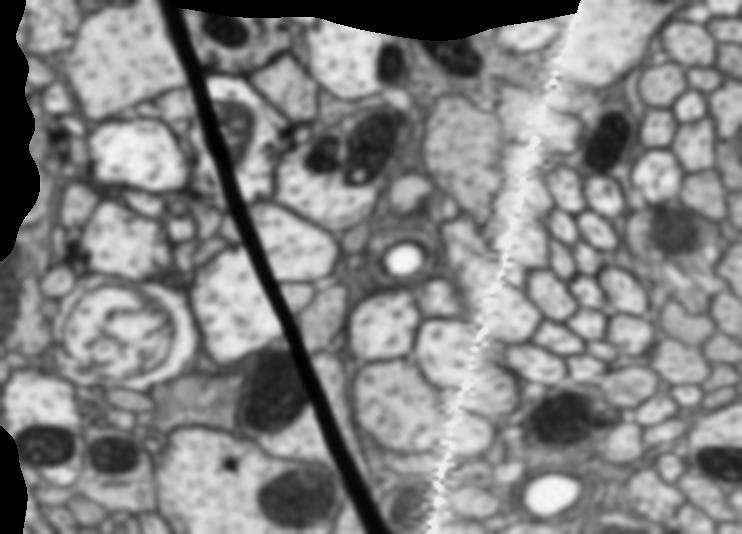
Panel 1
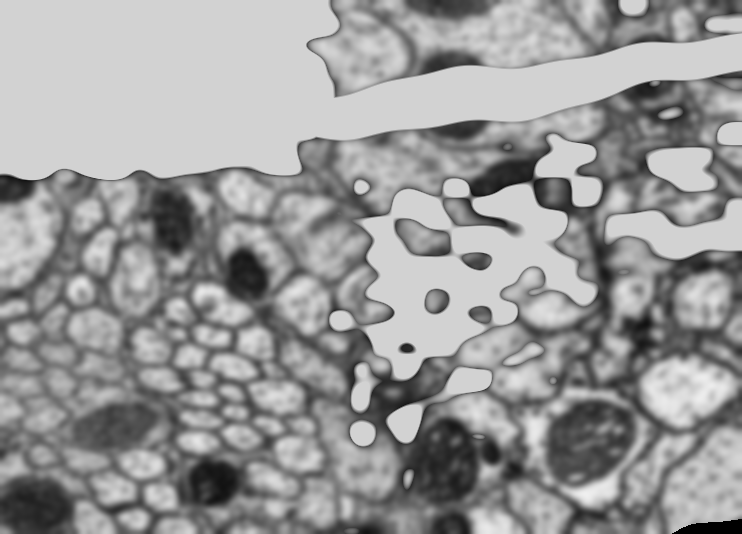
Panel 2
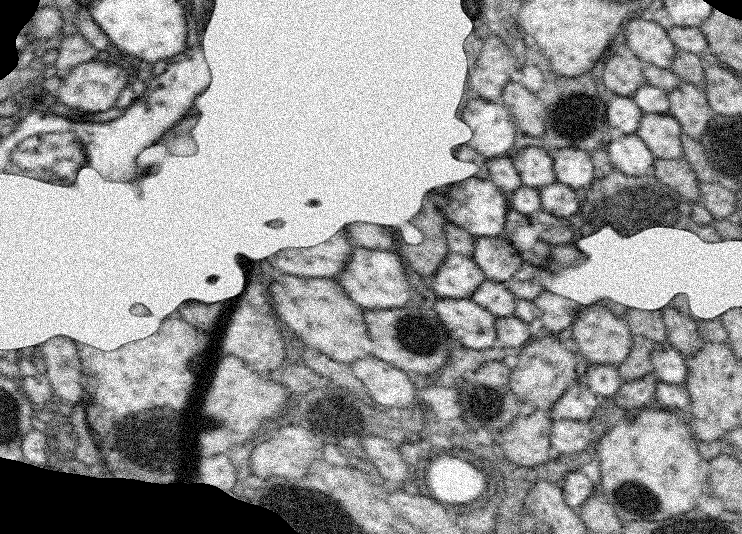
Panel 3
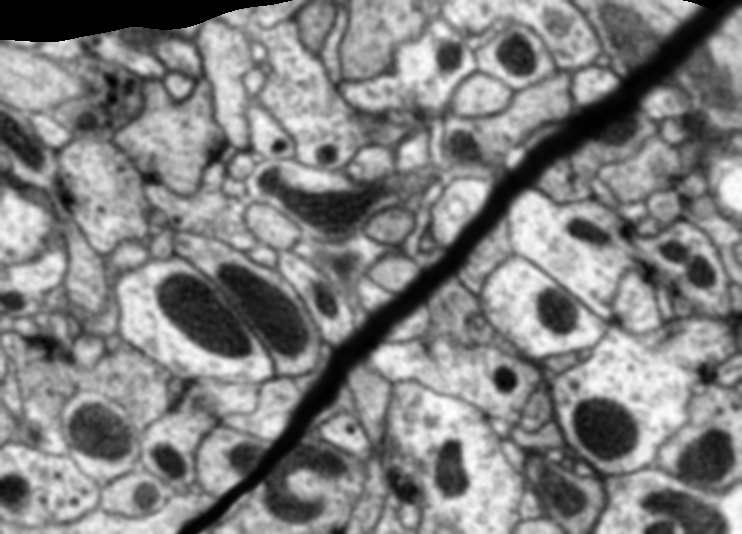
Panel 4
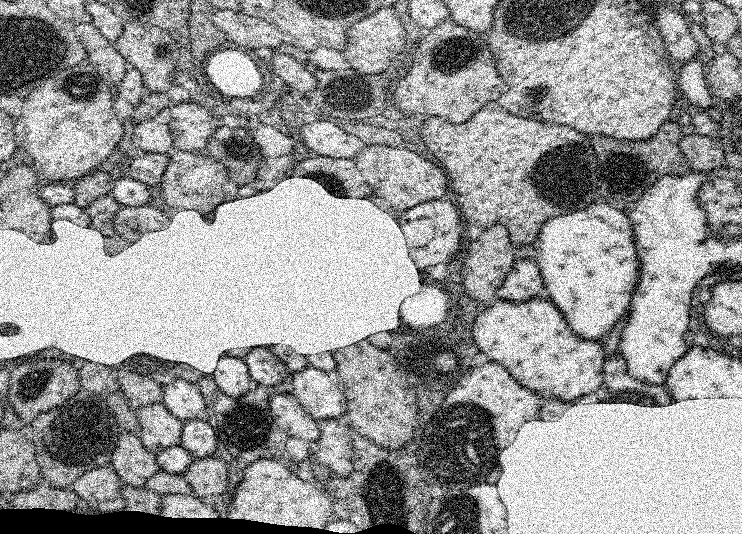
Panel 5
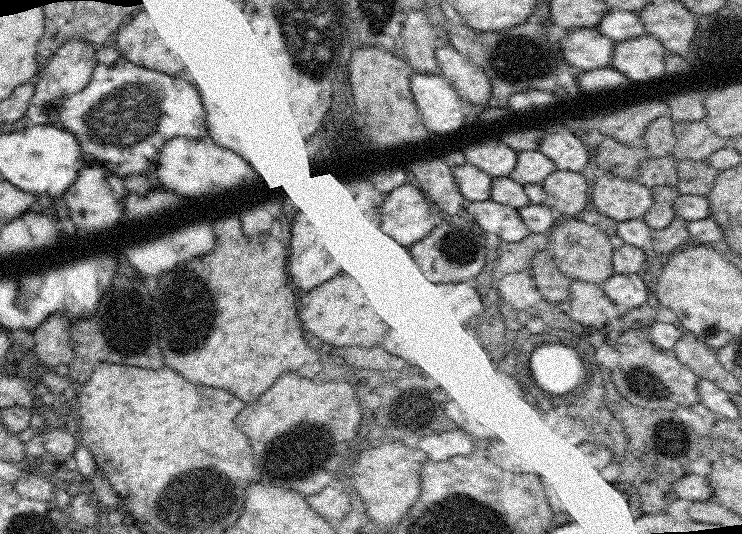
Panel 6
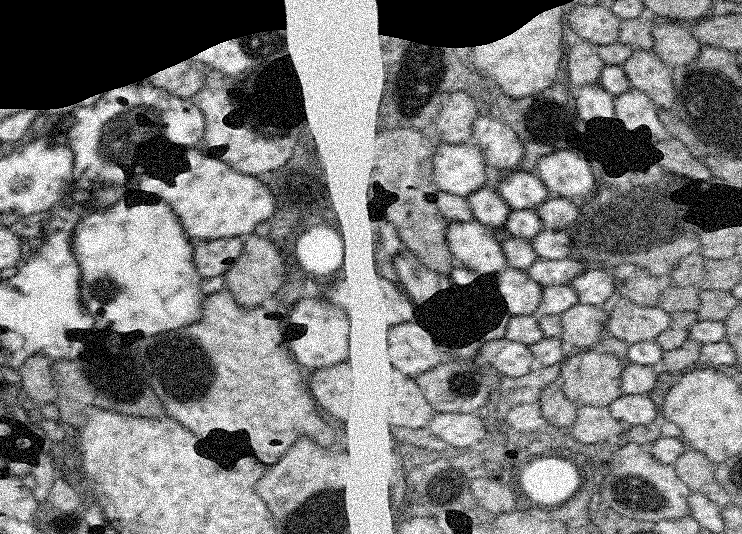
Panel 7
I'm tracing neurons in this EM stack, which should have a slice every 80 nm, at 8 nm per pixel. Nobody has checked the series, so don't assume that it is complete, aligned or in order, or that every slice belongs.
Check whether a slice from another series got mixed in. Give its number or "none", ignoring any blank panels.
4

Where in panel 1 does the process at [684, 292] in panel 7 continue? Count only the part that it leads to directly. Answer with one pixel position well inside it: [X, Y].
[721, 348]

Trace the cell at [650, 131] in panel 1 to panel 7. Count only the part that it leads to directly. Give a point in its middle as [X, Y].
[597, 107]

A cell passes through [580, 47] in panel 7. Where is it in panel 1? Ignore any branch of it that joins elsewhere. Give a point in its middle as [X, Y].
[664, 85]

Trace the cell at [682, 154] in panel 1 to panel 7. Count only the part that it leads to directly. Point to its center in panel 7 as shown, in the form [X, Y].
[639, 114]

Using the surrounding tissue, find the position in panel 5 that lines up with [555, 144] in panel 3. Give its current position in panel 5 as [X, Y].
[255, 392]

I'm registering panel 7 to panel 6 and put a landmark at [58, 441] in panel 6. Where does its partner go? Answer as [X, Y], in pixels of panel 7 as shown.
[63, 499]

